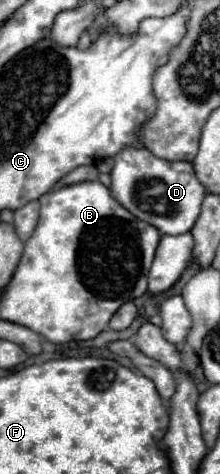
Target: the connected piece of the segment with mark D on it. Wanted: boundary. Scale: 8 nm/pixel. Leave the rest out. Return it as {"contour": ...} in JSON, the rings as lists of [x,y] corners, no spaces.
{"contour":[[[126,146],[114,156],[114,168],[110,176],[112,196],[136,218],[156,226],[160,234],[184,234],[192,230],[200,214],[204,188],[198,182],[190,162],[168,162],[156,158],[146,148]]]}

